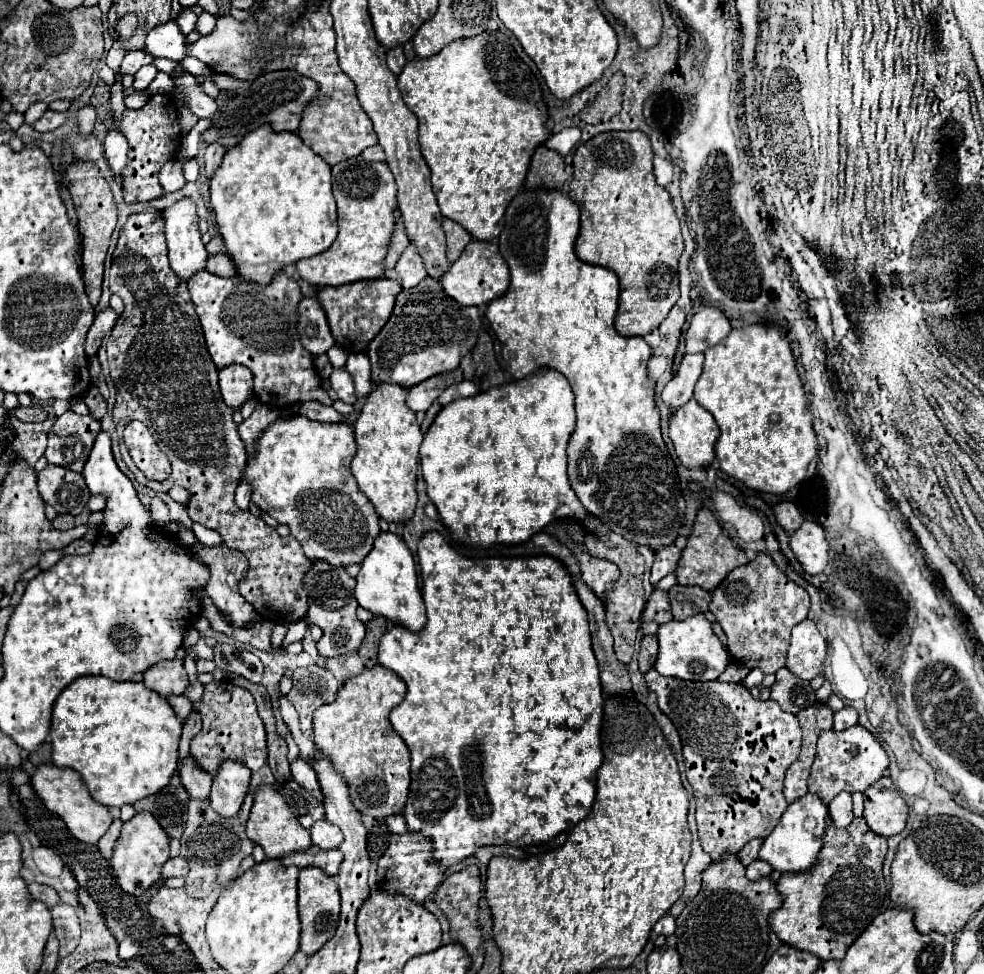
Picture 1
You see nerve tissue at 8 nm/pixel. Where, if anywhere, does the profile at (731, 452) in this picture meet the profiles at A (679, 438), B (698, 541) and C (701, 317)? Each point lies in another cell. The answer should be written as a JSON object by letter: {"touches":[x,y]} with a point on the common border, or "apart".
{"A":{"touches":[715,422]},"B":"apart","C":{"touches":[718,342]}}

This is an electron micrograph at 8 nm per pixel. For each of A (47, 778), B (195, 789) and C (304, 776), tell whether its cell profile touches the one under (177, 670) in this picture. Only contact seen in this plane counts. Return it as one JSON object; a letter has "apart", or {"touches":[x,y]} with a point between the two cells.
{"A":"apart","B":"apart","C":"apart"}

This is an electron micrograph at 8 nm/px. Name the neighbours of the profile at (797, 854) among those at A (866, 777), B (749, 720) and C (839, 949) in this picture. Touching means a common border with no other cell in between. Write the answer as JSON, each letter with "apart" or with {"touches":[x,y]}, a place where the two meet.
{"A":{"touches":[818,797]},"B":{"touches":[777,822]},"C":{"touches":[817,855]}}

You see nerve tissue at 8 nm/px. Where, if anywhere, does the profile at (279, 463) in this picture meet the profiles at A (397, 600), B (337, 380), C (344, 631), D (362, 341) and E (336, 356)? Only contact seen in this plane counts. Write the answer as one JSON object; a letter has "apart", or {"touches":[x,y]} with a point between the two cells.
{"A":{"touches":[371,547]},"B":"apart","C":{"touches":[328,562]},"D":"apart","E":"apart"}

